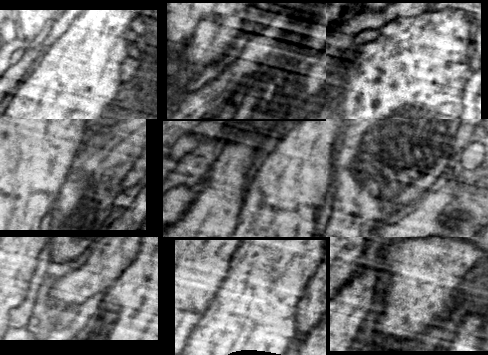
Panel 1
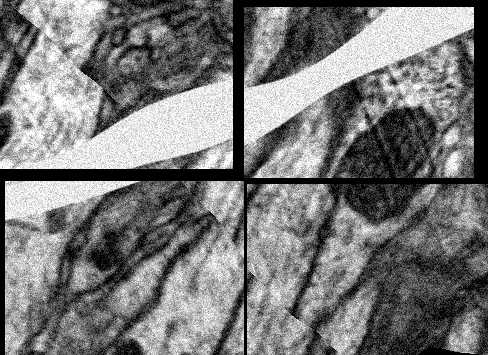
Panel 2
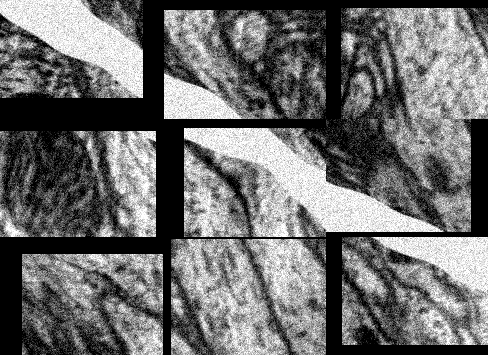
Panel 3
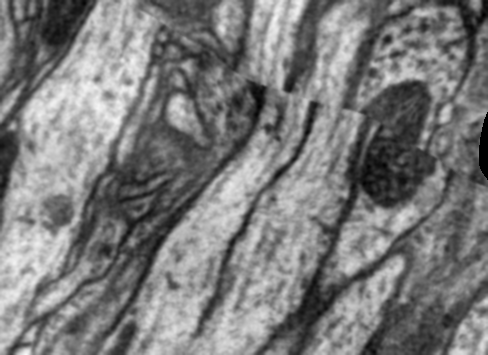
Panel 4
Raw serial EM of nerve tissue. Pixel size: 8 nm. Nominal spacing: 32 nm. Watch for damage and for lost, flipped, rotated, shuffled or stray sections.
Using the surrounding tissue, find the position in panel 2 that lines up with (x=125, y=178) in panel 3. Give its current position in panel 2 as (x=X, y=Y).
(x=307, y=169)

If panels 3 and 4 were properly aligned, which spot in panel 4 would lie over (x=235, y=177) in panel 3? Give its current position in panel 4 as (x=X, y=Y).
(x=277, y=171)

